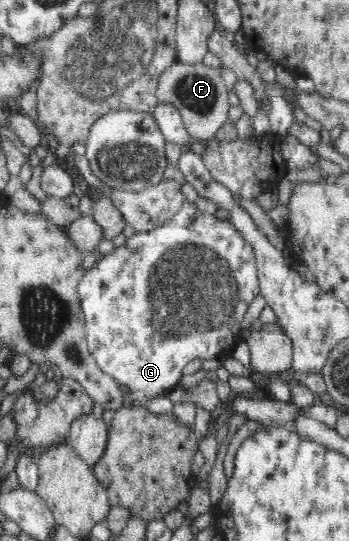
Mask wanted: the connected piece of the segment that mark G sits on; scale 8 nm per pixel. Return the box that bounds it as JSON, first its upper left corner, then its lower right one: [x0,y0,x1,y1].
[77,200,261,407]

